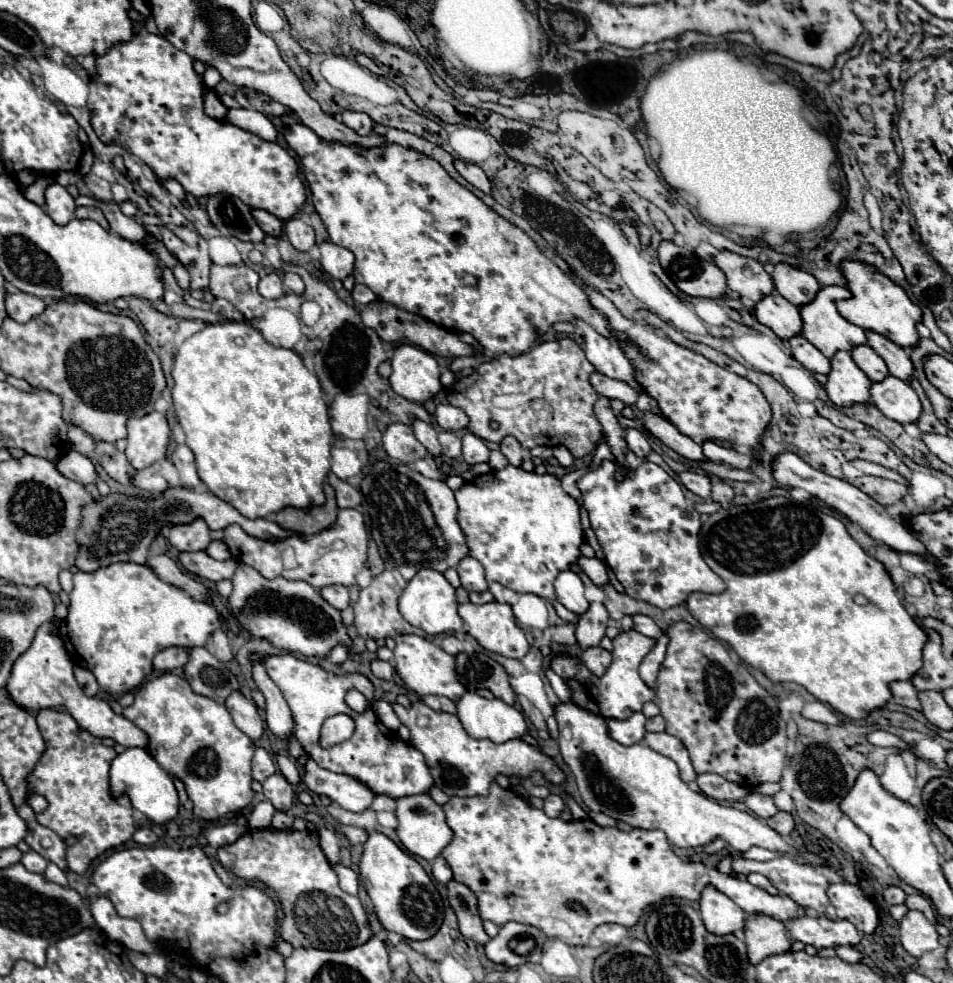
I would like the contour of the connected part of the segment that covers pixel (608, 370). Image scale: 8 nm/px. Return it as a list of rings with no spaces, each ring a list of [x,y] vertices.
[[[574,320],[574,326],[578,326],[582,330],[584,352],[588,348],[586,356],[588,356],[590,364],[596,368],[596,372],[600,372],[608,378],[614,378],[614,380],[628,382],[632,388],[642,392],[640,384],[634,378],[634,366],[630,364],[630,360],[624,356],[624,352],[612,340],[598,334],[584,320]]]

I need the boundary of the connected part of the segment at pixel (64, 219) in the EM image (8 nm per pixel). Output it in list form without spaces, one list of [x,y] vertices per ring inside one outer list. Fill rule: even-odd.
[[[52,184],[46,190],[46,206],[44,206],[46,214],[60,226],[68,224],[68,220],[72,220],[76,204],[72,200],[72,196],[68,194],[68,190],[60,184]]]

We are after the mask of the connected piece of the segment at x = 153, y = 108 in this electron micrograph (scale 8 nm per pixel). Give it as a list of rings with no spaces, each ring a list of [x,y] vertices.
[[[140,32],[128,42],[114,44],[106,54],[96,56],[96,76],[88,80],[88,86],[88,108],[92,112],[92,128],[96,136],[104,144],[118,144],[130,150],[140,162],[152,168],[160,182],[174,178],[196,198],[228,192],[250,208],[266,210],[284,222],[304,208],[306,186],[298,176],[296,160],[276,142],[266,142],[228,120],[214,120],[206,116],[202,106],[204,84],[192,68],[192,58],[174,48],[164,36]]]

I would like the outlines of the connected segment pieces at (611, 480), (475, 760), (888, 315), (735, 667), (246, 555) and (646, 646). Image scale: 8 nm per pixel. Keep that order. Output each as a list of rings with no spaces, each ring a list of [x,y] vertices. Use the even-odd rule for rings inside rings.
[[[602,460],[602,464],[594,470],[588,470],[582,478],[578,478],[576,486],[582,492],[584,508],[588,510],[590,526],[598,538],[598,544],[604,552],[608,568],[616,574],[618,582],[626,588],[626,594],[644,600],[662,610],[684,604],[688,594],[704,592],[704,594],[720,594],[724,592],[724,582],[716,576],[700,556],[698,548],[698,532],[700,532],[700,514],[694,504],[688,502],[678,486],[678,482],[668,476],[660,466],[644,460],[640,468],[626,470],[624,478],[616,478],[616,464],[610,460]]]
[[[414,702],[412,708],[394,704],[394,712],[400,722],[410,730],[410,744],[424,756],[434,786],[448,796],[486,796],[490,782],[496,774],[528,778],[534,770],[542,770],[550,784],[562,784],[562,770],[540,750],[526,744],[524,740],[510,740],[506,744],[494,744],[490,740],[474,740],[466,734],[456,714],[434,712],[424,702]]]
[[[850,260],[842,262],[842,274],[848,280],[848,290],[852,292],[852,298],[838,302],[838,312],[848,322],[864,330],[878,332],[900,348],[914,348],[918,344],[920,336],[916,324],[922,320],[922,310],[920,306],[910,302],[910,298],[900,286],[896,286],[890,278],[876,272],[874,266],[868,266],[864,262],[850,262]]]
[[[676,622],[666,630],[666,634],[668,648],[654,686],[654,704],[666,720],[666,732],[680,738],[686,746],[694,770],[698,774],[720,774],[746,788],[760,782],[780,782],[786,760],[786,722],[782,720],[774,698],[754,680],[746,666],[732,662],[722,642],[700,628],[694,628],[688,622]]]
[[[338,510],[336,522],[320,530],[312,536],[304,534],[292,534],[284,540],[268,542],[248,536],[240,526],[228,526],[224,530],[224,542],[232,554],[234,560],[244,562],[252,568],[256,568],[264,578],[276,578],[284,576],[286,580],[304,580],[312,584],[314,588],[324,586],[354,586],[358,572],[366,566],[368,551],[368,528],[364,524],[364,518],[358,510]]]
[[[628,630],[628,632],[618,634],[613,640],[612,664],[602,678],[592,676],[584,668],[584,664],[574,656],[558,656],[556,660],[552,660],[552,670],[568,682],[568,686],[572,688],[572,698],[580,708],[584,708],[592,714],[598,714],[602,718],[624,720],[632,712],[642,710],[644,702],[654,698],[652,688],[648,688],[640,680],[640,674],[638,674],[638,666],[640,666],[642,658],[652,650],[652,646],[654,646],[654,640],[642,636],[636,630]]]

